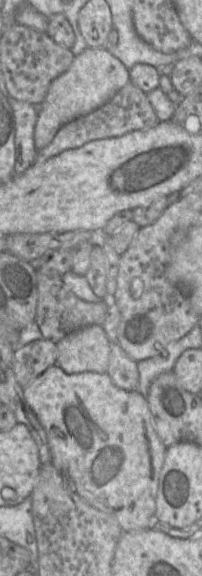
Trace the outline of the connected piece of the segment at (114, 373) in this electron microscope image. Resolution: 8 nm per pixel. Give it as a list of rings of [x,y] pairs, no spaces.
[[[118,343],[112,344],[107,374],[118,387],[127,391],[138,391],[138,363]]]

